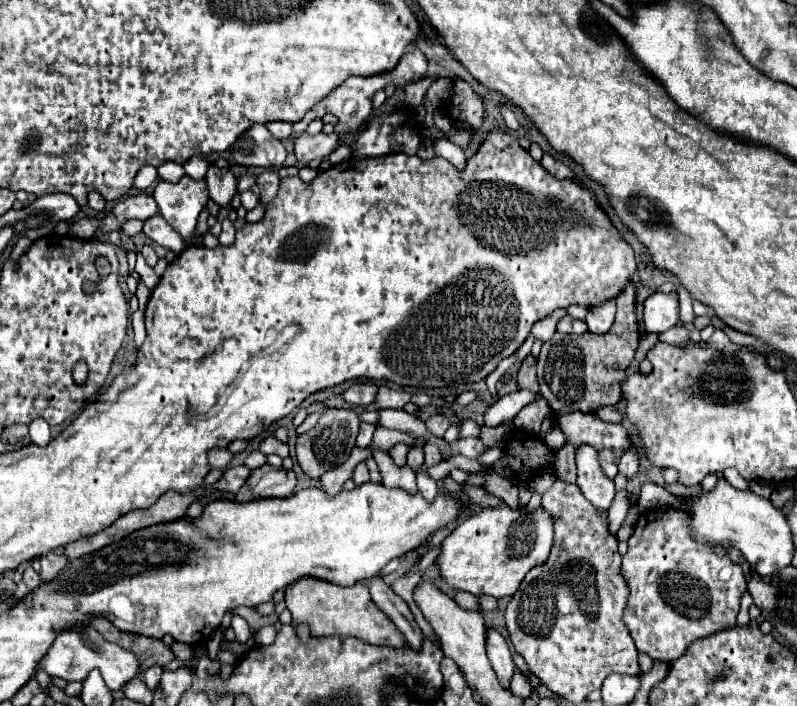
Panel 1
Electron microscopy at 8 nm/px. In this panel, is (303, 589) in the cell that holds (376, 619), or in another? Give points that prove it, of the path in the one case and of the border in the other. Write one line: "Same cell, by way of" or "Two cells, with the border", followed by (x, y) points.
Same cell, by way of (329, 614)

